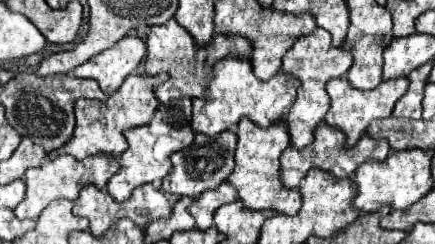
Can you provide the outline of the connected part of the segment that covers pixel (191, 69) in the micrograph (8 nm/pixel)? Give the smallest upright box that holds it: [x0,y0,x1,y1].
[146,18,252,100]

